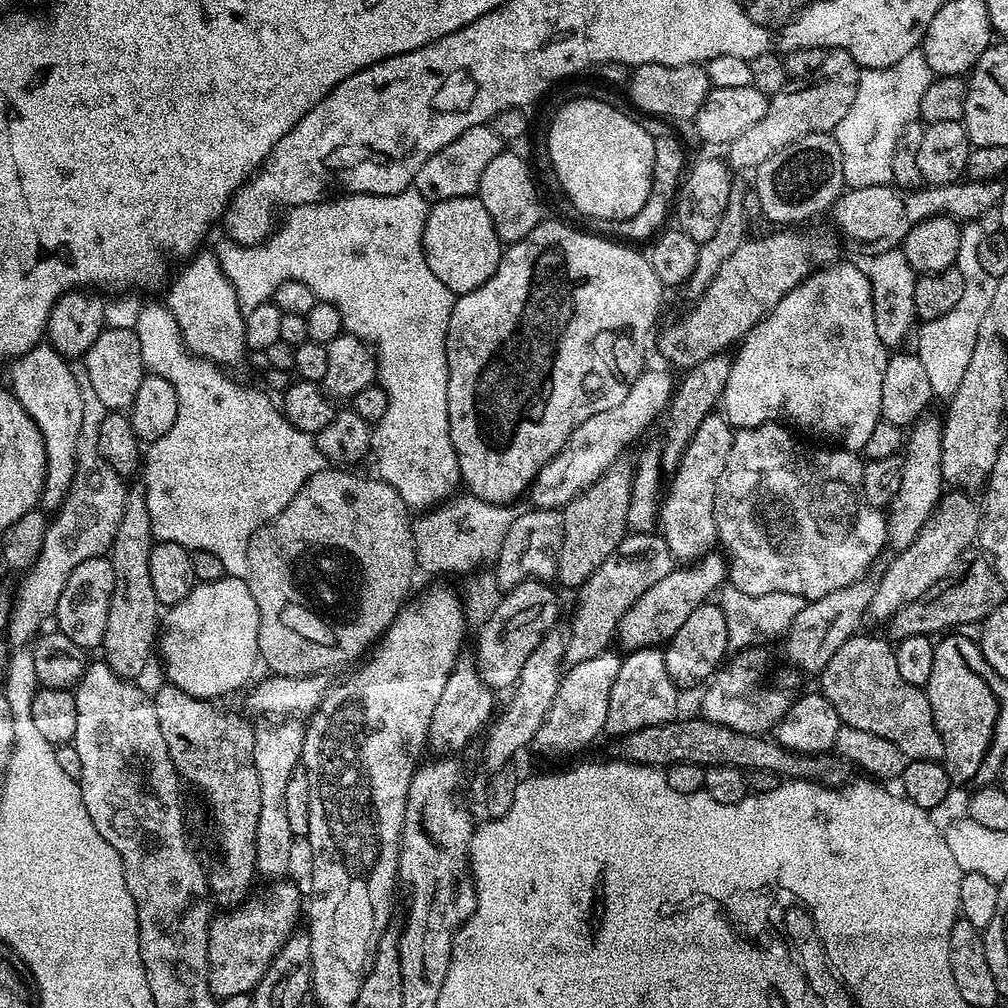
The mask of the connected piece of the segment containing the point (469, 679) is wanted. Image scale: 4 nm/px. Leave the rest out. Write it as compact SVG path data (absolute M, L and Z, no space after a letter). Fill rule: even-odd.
M462 654L456 659L456 669L446 678L446 687L438 698L438 706L434 706L434 718L430 718L427 747L437 748L440 754L448 754L451 748L464 748L493 717L493 689L481 678L476 669L476 658L472 654ZM484 726L484 727L483 727Z

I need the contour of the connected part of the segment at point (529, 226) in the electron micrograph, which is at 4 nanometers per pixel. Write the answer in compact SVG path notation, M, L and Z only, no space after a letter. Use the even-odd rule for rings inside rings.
M505 150L486 166L482 173L482 182L478 193L482 206L486 206L486 214L490 214L490 222L494 222L494 230L505 245L517 244L530 230L534 230L542 222L540 216L540 196L536 193L536 180L528 169L528 164L511 150Z

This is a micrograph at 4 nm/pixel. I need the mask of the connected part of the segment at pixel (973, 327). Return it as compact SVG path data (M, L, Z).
M968 222L962 228L958 261L964 279L962 298L958 298L954 310L942 314L942 318L934 318L919 325L920 336L924 339L922 359L926 366L926 378L930 378L932 394L936 398L951 398L954 390L958 390L958 382L962 382L962 374L966 374L966 366L970 366L974 342L978 342L978 326L994 299L997 277L986 274L986 270L982 270L978 262L978 246L982 246L986 235L986 229L982 225L980 222Z

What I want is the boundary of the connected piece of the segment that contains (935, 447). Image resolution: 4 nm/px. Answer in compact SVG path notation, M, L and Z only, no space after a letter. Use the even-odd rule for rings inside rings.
M928 414L911 425L907 433L906 447L902 452L904 458L902 482L898 486L898 494L886 516L889 549L899 550L910 546L918 538L922 526L926 526L926 522L932 517L937 504L942 499L942 493L946 488L942 474L942 432L941 421L937 417L935 420L932 414Z

